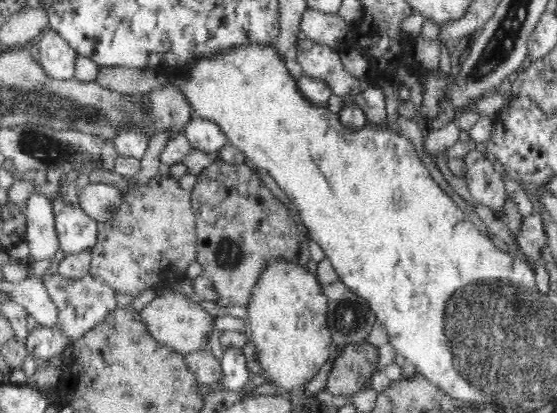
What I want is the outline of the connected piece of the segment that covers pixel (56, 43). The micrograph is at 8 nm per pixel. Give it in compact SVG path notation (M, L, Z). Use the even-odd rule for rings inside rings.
M51 27L45 28L36 42L39 63L44 73L60 82L74 77L76 51L69 46L61 34Z

